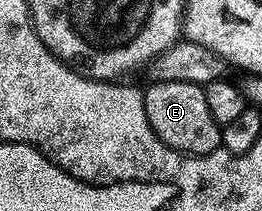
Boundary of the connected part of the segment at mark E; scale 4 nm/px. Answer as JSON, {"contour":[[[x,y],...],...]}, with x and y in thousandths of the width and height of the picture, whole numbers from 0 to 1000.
{"contour":[[[702,379],[573,389],[550,427],[550,531],[580,626],[626,682],[695,730],[767,739],[802,730],[847,687],[847,621],[794,531],[794,474],[779,474],[779,422],[748,398],[702,398]]]}

